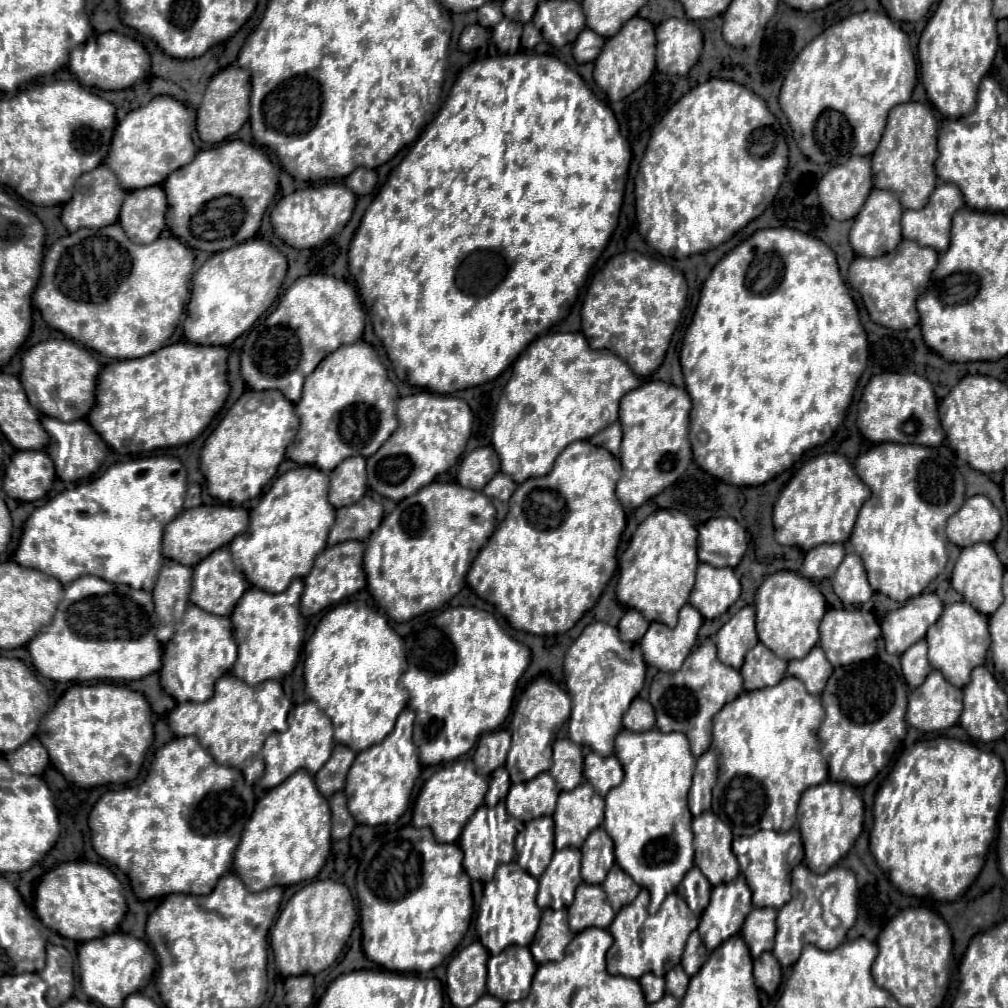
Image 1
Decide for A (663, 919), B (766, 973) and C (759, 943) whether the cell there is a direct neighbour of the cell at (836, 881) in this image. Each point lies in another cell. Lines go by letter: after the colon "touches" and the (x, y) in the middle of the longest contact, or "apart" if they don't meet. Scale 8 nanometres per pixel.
A: apart
B: touches (777, 960)
C: touches (775, 929)

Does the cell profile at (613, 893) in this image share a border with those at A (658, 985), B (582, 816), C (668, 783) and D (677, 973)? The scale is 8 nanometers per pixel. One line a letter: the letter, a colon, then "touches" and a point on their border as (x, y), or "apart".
A: apart
B: apart
C: touches (629, 875)
D: apart

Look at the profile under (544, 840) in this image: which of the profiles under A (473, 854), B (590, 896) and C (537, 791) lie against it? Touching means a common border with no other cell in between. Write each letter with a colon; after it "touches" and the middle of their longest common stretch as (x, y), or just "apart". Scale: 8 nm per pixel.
A: touches (514, 842)
B: apart
C: touches (537, 817)

